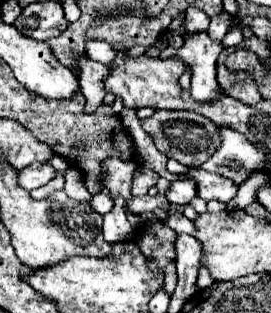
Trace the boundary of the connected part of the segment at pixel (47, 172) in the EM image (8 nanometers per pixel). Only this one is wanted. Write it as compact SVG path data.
M34 162L28 168L20 170L18 184L24 190L34 190L34 188L40 188L46 182L50 182L54 178L54 174L56 174L56 170L50 164L38 164L38 162Z

